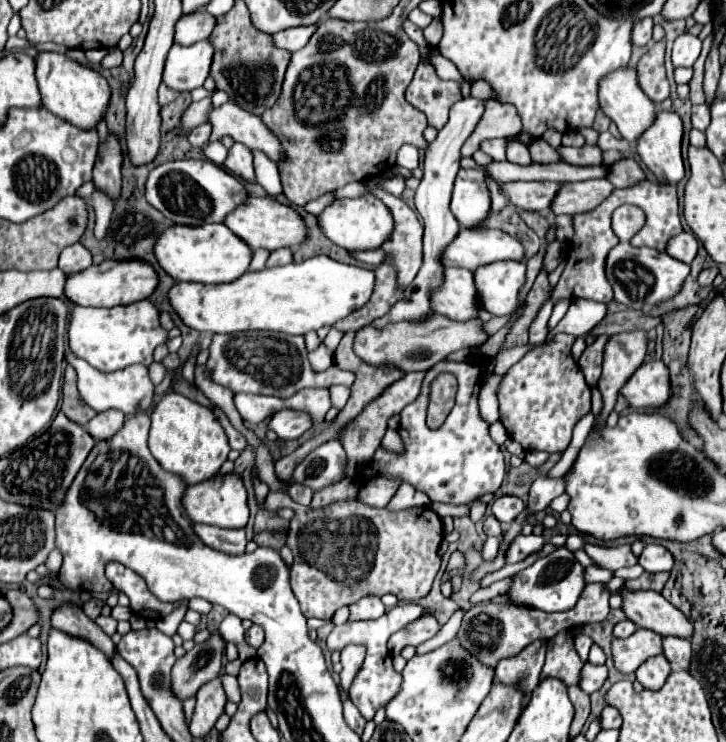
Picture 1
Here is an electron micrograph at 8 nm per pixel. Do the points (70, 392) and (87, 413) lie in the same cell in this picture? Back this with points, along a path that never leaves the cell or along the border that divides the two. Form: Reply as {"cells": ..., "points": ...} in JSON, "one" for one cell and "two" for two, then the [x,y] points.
{"cells":"one","points":[[76,404]]}

